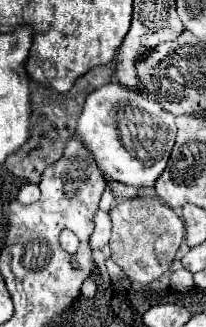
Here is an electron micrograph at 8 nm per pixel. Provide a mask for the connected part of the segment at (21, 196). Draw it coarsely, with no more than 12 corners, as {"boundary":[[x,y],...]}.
{"boundary":[[25,183],[17,193],[21,205],[31,205],[39,199],[39,187]]}

